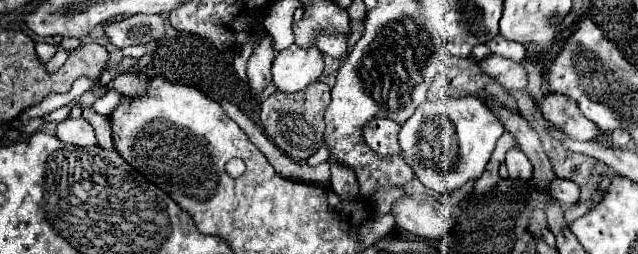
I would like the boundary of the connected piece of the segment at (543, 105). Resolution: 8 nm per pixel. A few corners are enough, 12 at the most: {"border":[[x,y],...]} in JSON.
{"border":[[548,95],[538,109],[572,139],[594,141],[600,129],[568,95]]}

